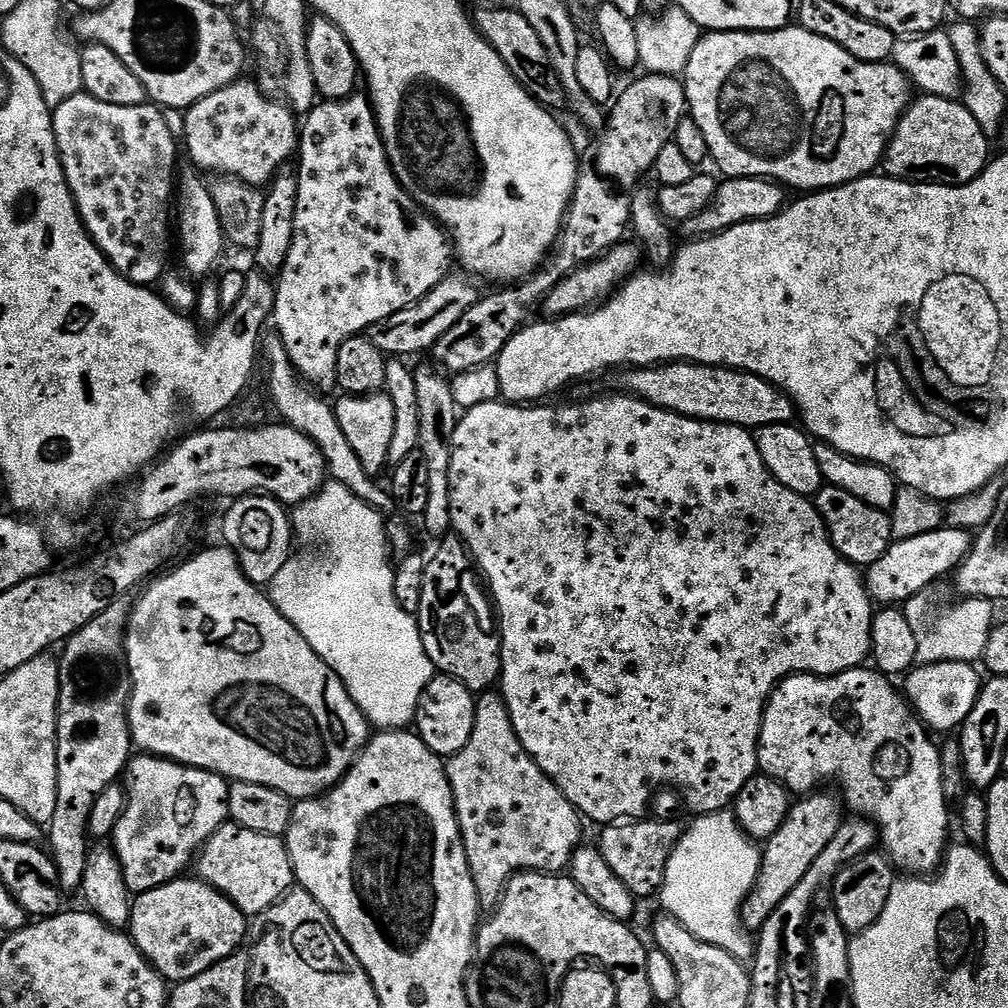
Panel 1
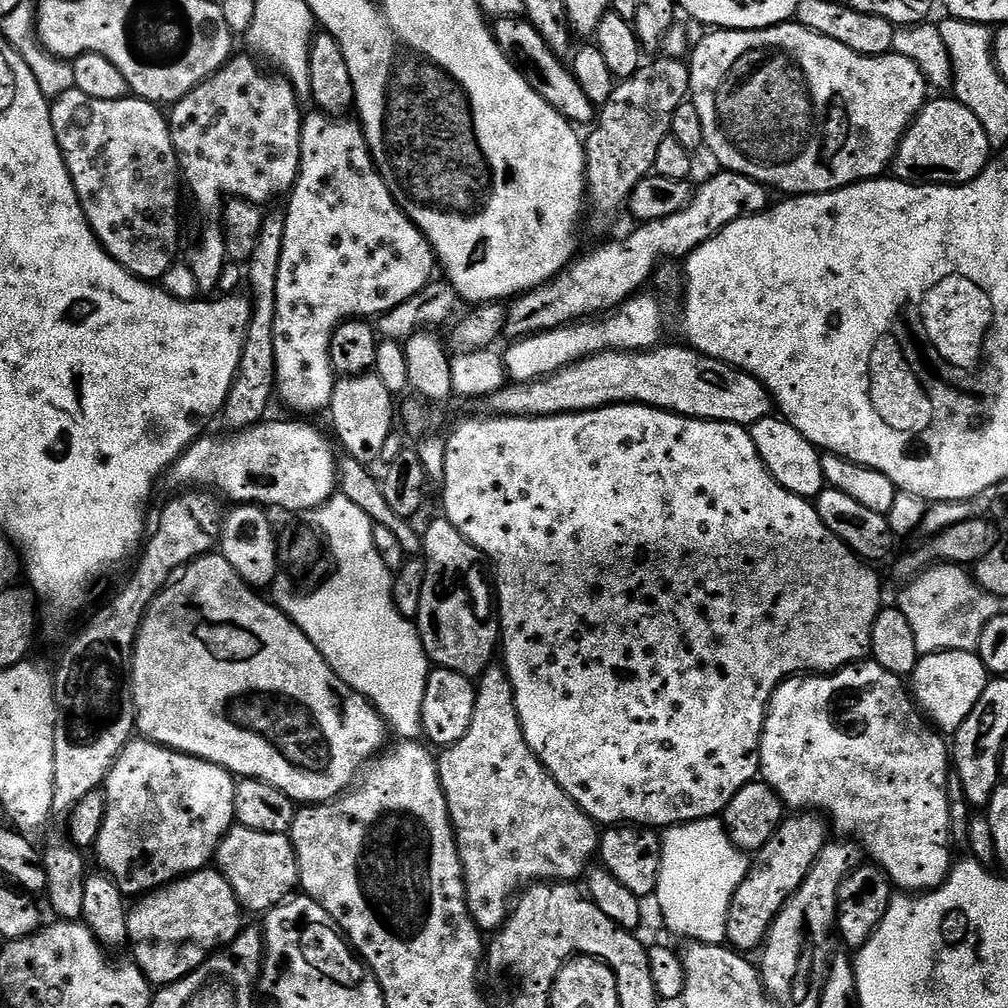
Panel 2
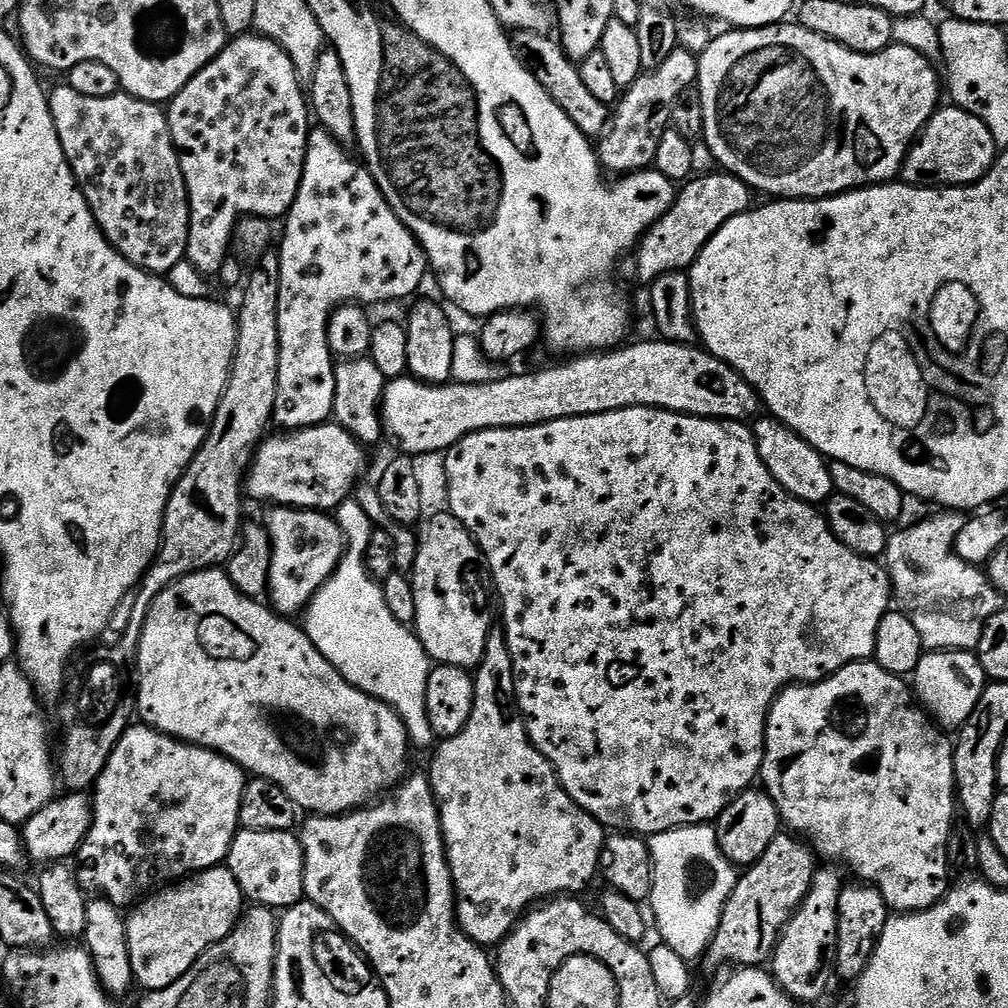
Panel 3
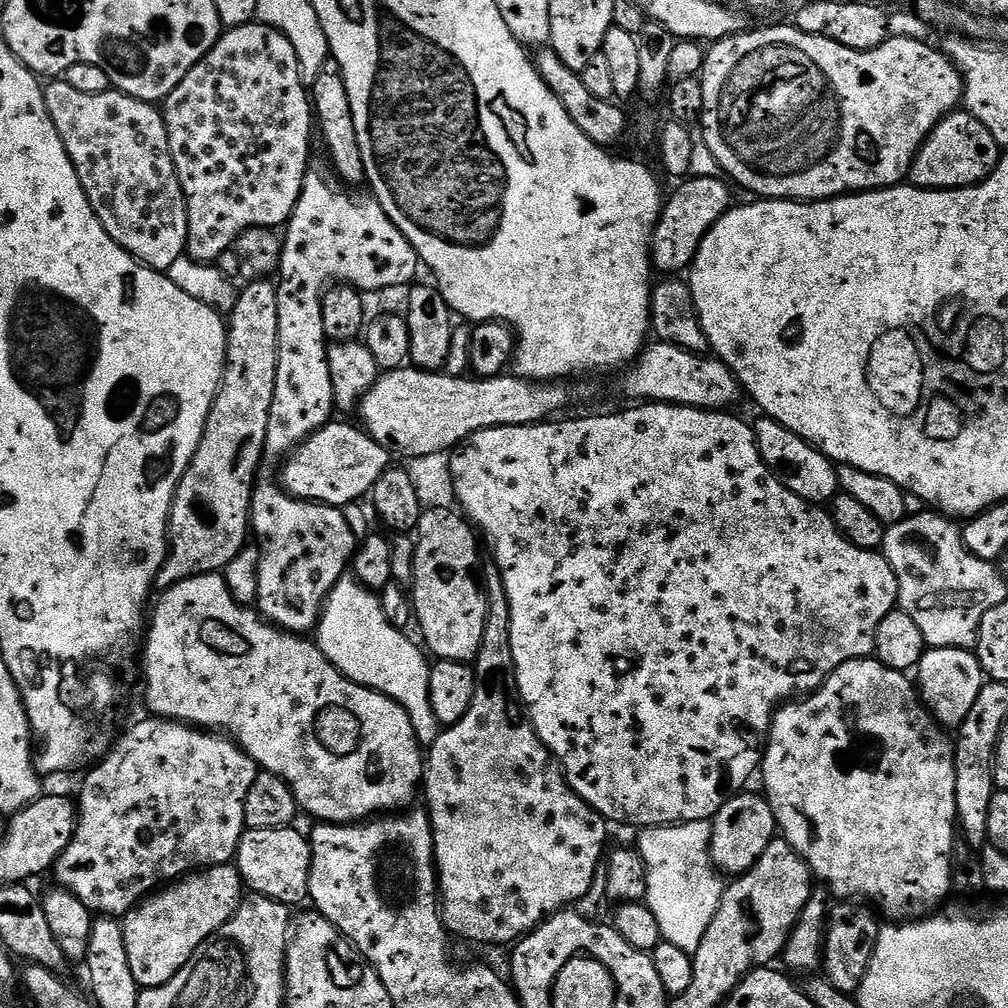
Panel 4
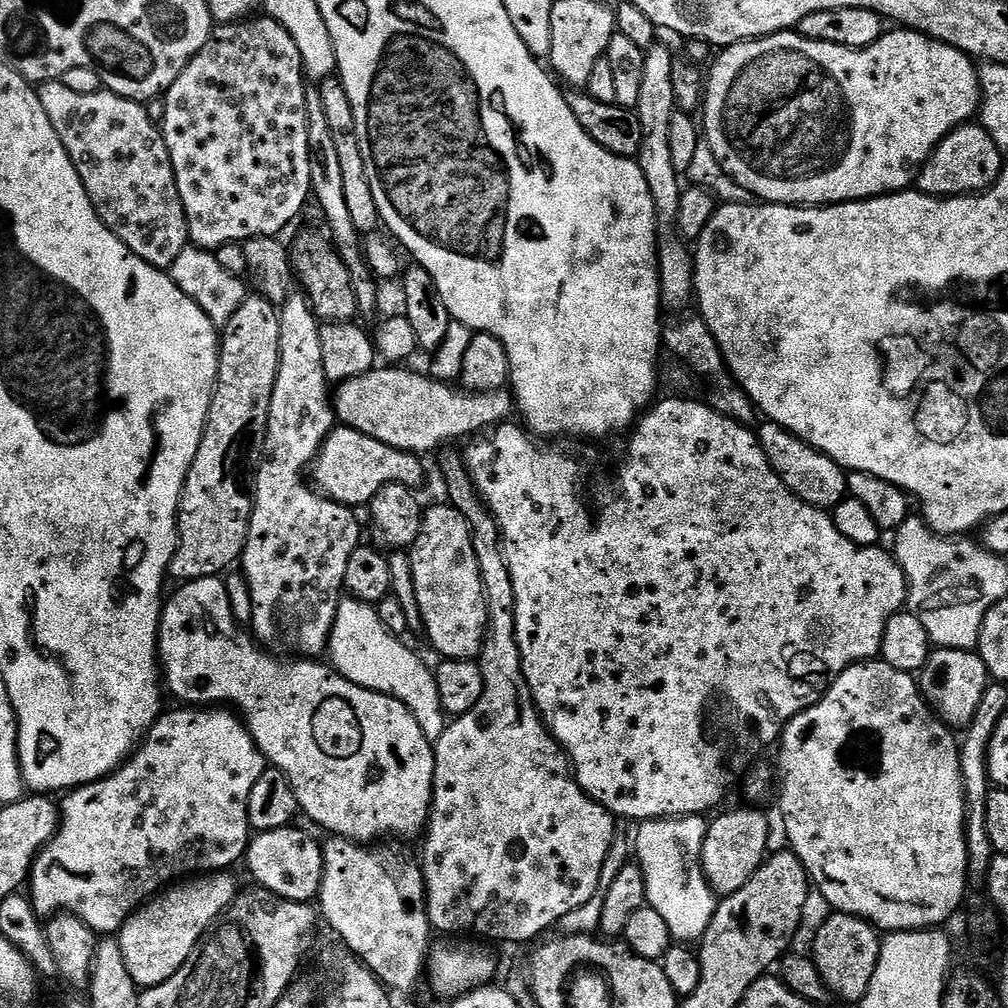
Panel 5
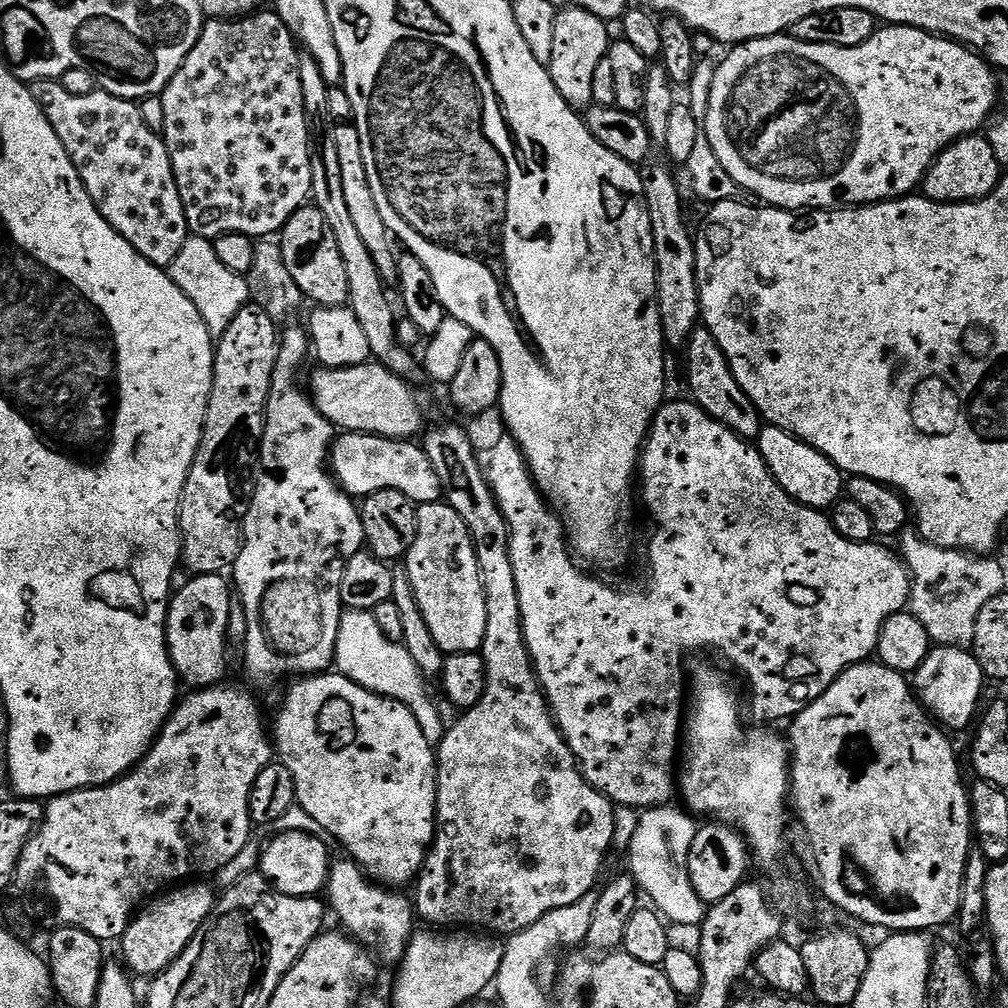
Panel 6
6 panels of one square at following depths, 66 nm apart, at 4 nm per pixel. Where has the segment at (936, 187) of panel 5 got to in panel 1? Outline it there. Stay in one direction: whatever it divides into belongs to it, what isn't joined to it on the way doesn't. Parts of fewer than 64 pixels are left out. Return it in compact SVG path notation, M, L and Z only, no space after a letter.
M925 94L920 98L909 103L888 141L888 151L882 161L883 171L898 180L953 186L968 184L978 178L990 159L990 137L978 126L974 114L959 99L947 100Z

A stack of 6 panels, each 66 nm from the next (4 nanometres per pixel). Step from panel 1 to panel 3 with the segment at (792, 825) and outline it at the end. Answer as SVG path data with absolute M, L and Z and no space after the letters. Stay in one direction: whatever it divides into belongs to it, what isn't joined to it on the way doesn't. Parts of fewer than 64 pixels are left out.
M781 834L766 846L766 854L758 858L756 864L747 869L748 872L737 879L734 890L722 910L722 918L718 922L718 930L707 945L708 960L712 964L732 964L728 966L764 966L771 961L776 952L776 944L780 940L780 931L788 925L789 920L796 915L800 903L812 885L812 875L818 867L817 857L811 847L799 835Z

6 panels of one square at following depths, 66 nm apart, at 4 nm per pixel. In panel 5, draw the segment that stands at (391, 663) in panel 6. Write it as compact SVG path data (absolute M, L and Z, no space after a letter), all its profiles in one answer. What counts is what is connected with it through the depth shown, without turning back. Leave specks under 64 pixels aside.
M344 598L336 608L326 652L329 657L332 655L331 667L350 682L372 692L392 696L405 704L410 714L414 714L418 726L422 726L422 734L426 734L426 738L434 742L442 738L446 727L446 713L442 698L438 698L436 677L433 669L427 668L404 643L401 637L390 634L390 630L382 626L380 615L373 605Z

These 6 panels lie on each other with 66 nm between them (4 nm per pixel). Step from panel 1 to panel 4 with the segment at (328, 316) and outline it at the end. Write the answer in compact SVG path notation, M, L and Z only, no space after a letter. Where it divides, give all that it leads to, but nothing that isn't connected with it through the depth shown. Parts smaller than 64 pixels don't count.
M316 166L309 167L302 194L294 206L292 216L283 233L284 249L280 255L278 269L278 378L274 386L274 402L270 406L270 422L266 426L266 442L264 443L263 463L279 465L293 450L300 447L312 433L324 428L333 419L334 390L330 382L330 366L328 365L329 341L324 335L322 326L322 302L325 289L329 286L351 286L363 294L370 291L383 290L392 286L409 286L417 279L416 271L421 271L420 257L416 255L414 246L390 222L386 210L377 202L375 196L365 194L355 200L331 175L319 172Z

